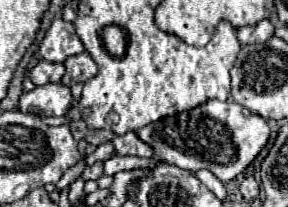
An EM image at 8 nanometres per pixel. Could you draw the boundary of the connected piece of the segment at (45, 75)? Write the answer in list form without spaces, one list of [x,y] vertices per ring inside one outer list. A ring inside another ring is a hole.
[[[40,58],[38,64],[28,72],[28,76],[36,86],[42,86],[48,82],[60,82],[60,78],[64,76],[64,66],[54,64],[54,62],[46,62]]]

